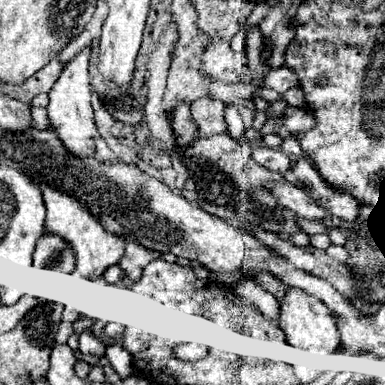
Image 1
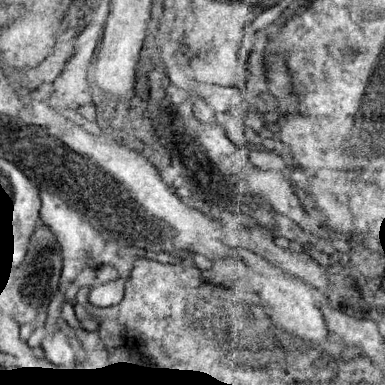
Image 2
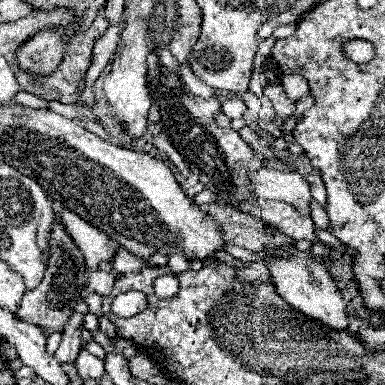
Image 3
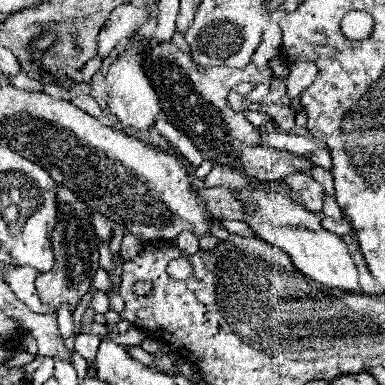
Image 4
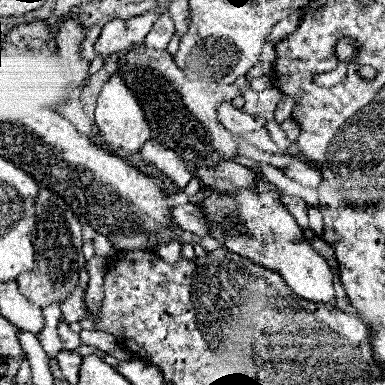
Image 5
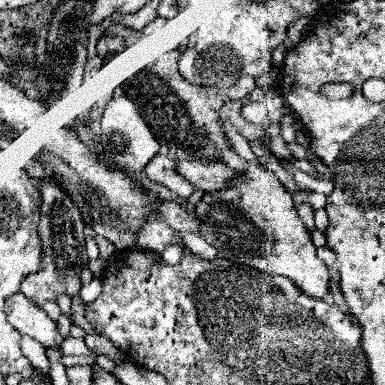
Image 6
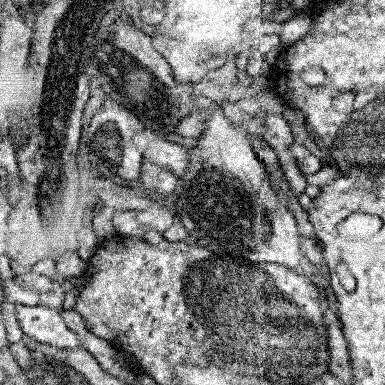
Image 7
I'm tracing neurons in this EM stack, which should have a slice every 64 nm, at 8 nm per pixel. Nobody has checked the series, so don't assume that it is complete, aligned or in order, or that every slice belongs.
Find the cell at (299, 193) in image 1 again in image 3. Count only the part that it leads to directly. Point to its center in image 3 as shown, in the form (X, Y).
(269, 184)

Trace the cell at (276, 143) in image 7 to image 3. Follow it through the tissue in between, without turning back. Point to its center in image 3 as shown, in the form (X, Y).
(296, 87)

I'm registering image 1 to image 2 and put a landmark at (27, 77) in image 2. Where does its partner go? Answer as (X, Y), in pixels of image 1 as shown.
(24, 85)

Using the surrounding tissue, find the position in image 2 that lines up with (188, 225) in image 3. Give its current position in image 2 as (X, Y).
(167, 218)

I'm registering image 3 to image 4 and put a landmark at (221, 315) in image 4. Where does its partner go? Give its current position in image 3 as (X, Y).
(204, 333)

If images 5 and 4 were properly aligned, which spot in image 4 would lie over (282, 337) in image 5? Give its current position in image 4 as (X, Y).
(300, 315)

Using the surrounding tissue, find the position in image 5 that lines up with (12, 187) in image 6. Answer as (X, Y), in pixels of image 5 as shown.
(4, 178)

